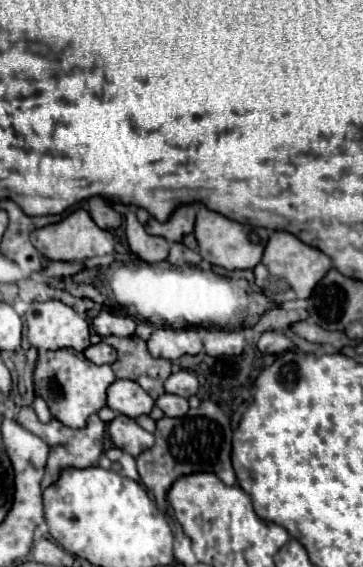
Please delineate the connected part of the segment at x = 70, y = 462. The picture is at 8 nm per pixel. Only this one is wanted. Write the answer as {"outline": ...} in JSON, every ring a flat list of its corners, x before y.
{"outline":[[24,407,24,409,18,409,16,421,18,421,20,425,24,425,28,431,32,431,34,435,38,435,40,439,44,439,44,441,50,445,50,449,52,449,52,453,50,453,50,457,48,457,48,463,46,463,46,475,44,475,44,481,42,481,42,487,52,485,52,483,60,477,60,473,62,473,64,469,70,469,70,467,74,467,74,469,84,469,84,467,96,465,98,459,100,459,100,455,104,453,104,443,102,443,102,439,104,439,104,429,106,429,106,425,100,421,98,415,92,415,92,417,88,419,88,425,86,425,84,429,72,429,72,427,62,425,62,423,56,421,56,419,50,421,48,425,42,425,42,423,38,421,34,409,32,409,32,407]]}

